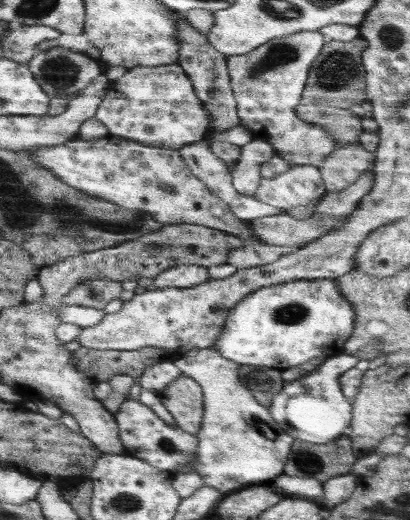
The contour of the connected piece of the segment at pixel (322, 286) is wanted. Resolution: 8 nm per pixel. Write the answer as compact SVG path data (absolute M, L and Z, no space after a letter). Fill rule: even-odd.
M336 278L292 280L252 291L240 300L235 307L232 307L232 310L228 311L224 327L212 347L220 352L220 356L236 364L252 364L286 370L286 368L304 364L311 358L321 356L327 358L342 354L345 342L350 338L352 329L354 329L354 317L356 317L354 308L347 302L347 299L343 298L343 295L340 295L340 290L336 286Z

